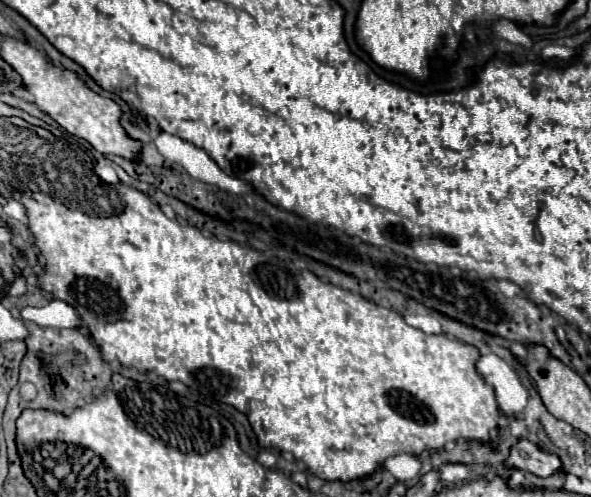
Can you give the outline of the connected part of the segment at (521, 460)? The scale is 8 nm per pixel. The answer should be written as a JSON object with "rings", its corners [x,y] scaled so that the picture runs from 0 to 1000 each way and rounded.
{"rings":[[[882,883],[868,903],[858,924],[861,936],[878,940],[885,948],[905,952],[909,960],[932,960],[946,948],[953,948],[953,932],[939,911],[926,911],[915,899],[909,899],[898,887]]]}

